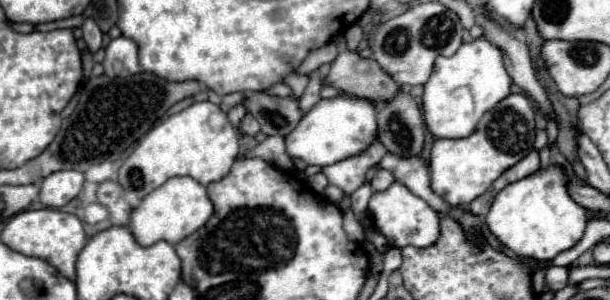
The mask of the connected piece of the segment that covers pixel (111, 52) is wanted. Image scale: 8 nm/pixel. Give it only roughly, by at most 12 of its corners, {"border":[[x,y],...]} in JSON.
{"border":[[126,36],[106,46],[102,62],[112,76],[112,62],[120,60],[128,74],[138,74],[138,44]]}

